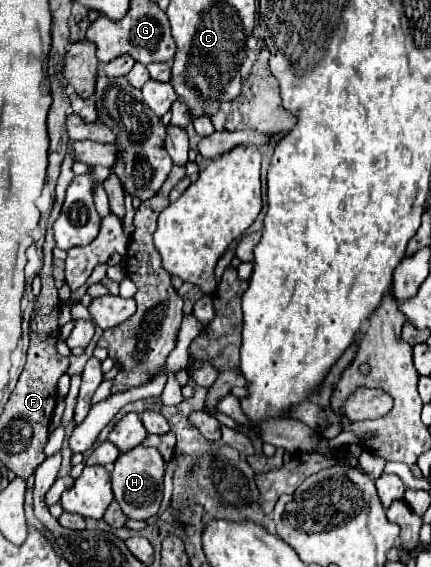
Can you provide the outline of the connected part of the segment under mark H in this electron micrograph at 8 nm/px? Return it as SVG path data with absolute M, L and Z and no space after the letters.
M138 445L126 453L120 453L110 471L110 479L112 479L114 499L118 501L122 513L128 519L146 521L148 517L158 513L162 501L162 477L164 477L164 459L156 449Z

